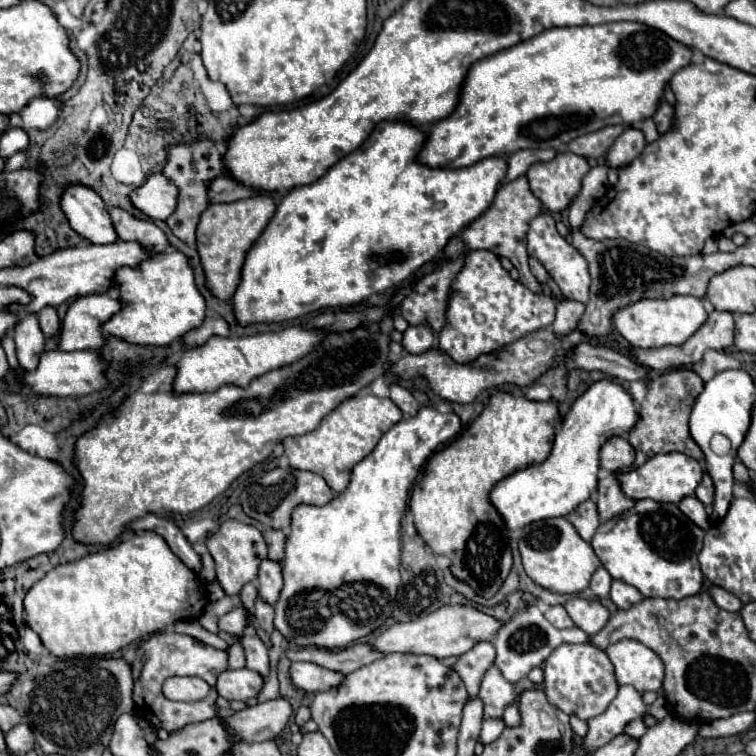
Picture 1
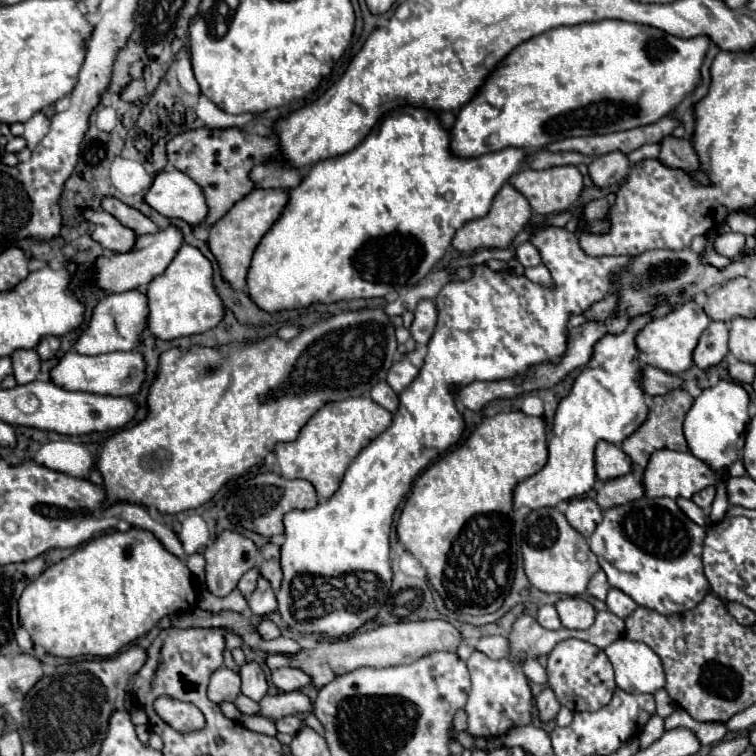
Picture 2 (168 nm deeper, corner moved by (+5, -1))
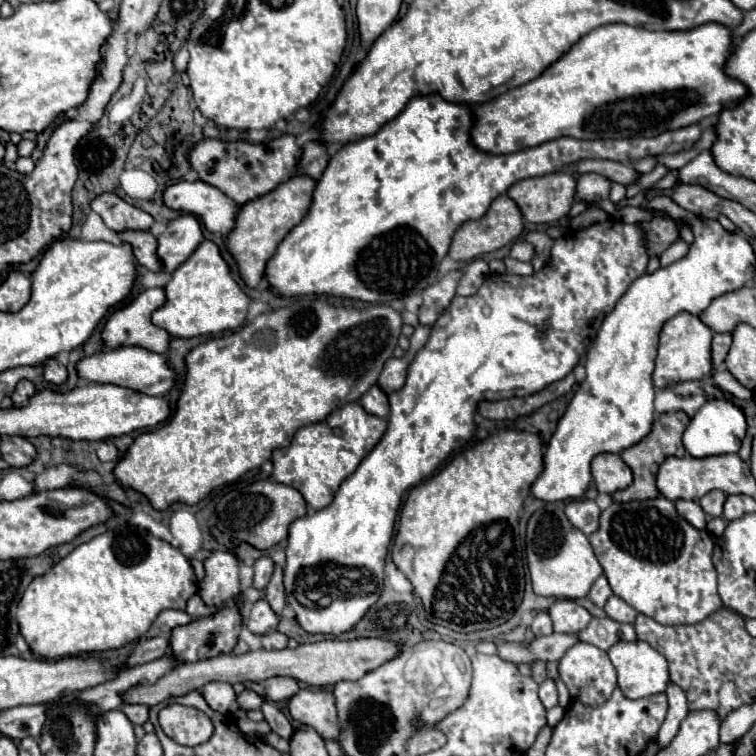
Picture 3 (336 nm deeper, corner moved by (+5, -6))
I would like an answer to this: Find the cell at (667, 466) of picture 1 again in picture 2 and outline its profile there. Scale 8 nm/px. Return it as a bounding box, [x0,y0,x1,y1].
[643,450,723,498]

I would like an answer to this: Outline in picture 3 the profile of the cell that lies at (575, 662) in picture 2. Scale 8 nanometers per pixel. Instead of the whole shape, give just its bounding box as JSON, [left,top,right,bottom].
[559,643,617,707]

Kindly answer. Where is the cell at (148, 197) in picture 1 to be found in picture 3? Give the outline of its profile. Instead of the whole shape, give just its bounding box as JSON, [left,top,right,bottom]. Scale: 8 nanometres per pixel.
[163,181,237,235]

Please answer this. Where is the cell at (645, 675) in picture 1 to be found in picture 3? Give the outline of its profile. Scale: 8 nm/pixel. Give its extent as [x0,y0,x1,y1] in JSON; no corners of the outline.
[607,641,669,699]

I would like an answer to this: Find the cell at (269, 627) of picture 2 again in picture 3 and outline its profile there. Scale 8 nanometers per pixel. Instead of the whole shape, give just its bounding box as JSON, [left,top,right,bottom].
[261,631,287,651]

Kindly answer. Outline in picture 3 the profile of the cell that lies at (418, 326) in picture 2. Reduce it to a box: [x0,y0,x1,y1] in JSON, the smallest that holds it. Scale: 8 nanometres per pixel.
[419,271,461,327]

